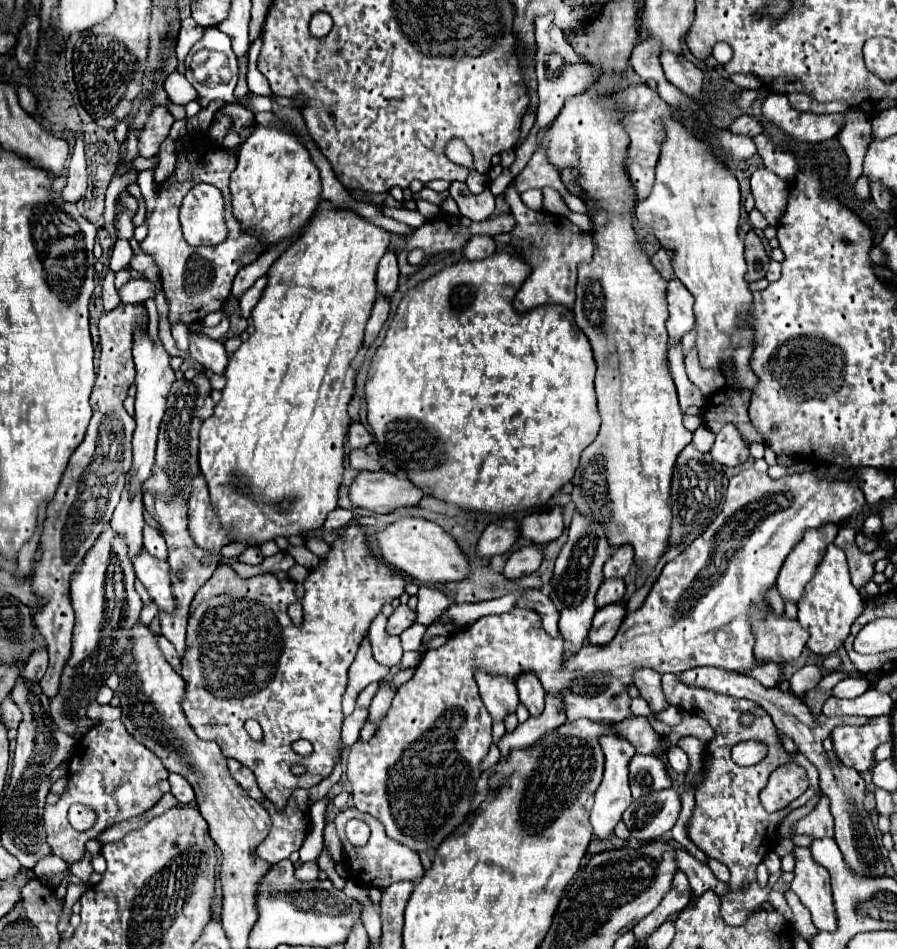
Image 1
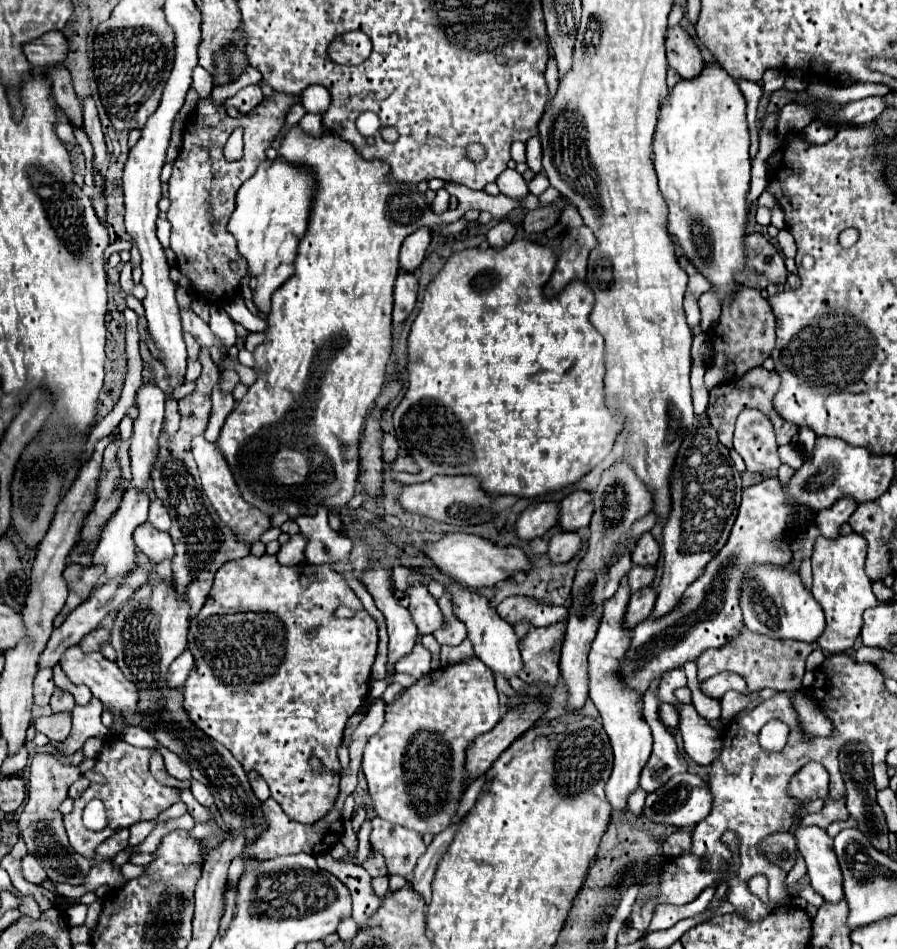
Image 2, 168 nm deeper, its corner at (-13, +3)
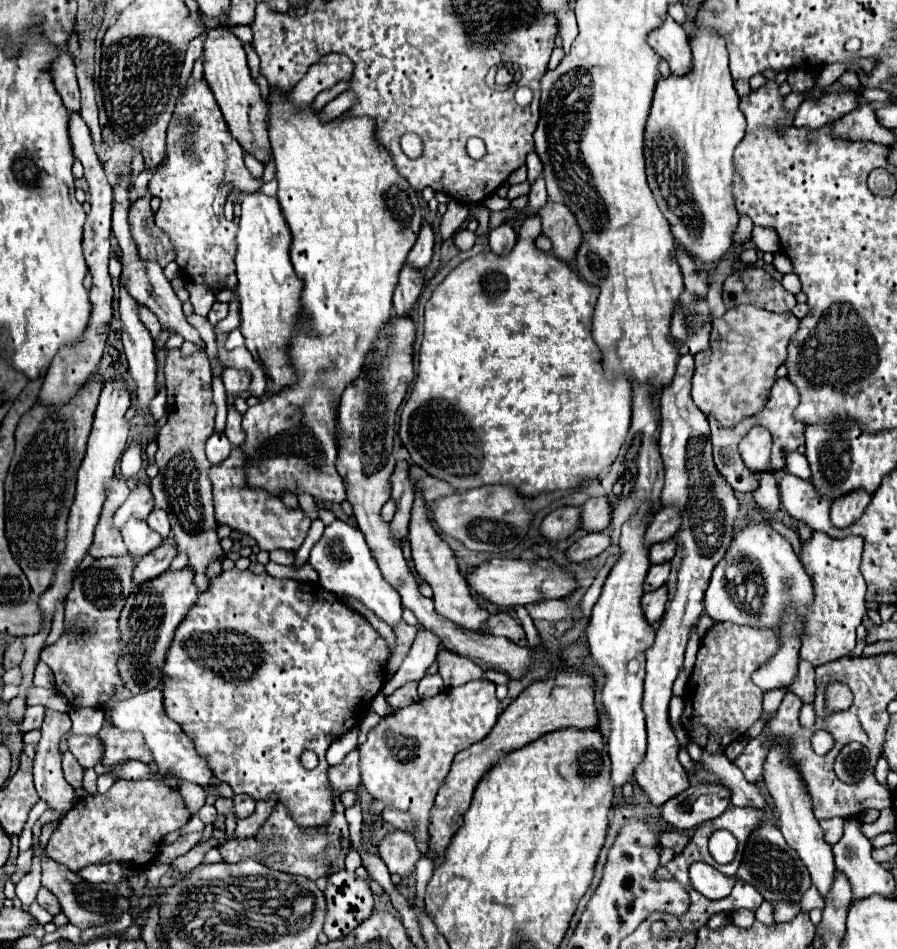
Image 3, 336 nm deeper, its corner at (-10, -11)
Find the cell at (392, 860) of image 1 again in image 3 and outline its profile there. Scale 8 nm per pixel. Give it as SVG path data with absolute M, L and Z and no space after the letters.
M406 832L388 834L384 842L378 846L378 850L390 874L400 874L402 878L414 872L414 866L422 856L416 848L416 840Z

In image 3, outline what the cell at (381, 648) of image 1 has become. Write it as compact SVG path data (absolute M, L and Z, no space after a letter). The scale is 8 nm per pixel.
M334 520L332 524L328 524L322 538L314 544L308 564L318 572L324 590L334 592L338 596L348 594L358 598L360 602L364 602L364 606L368 606L378 618L382 618L390 626L396 626L402 620L400 596L384 580L378 564L372 560L372 552L364 540L364 534L358 528L352 528L342 520Z

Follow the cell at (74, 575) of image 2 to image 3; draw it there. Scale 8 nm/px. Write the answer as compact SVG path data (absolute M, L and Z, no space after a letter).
M132 554L100 558L72 582L72 590L66 596L66 624L86 624L92 632L80 636L64 632L56 644L44 648L40 654L40 660L48 664L54 674L56 690L68 698L70 706L102 706L108 696L114 696L118 686L124 686L120 670L116 668L116 660L120 660L118 618L132 592L134 566L136 558L132 558Z

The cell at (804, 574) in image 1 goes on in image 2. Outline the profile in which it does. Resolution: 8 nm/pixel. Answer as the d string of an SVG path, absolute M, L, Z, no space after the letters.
M843 498L839 502L835 502L835 506L819 512L815 516L815 522L817 522L817 528L819 528L819 534L823 538L831 538L835 540L839 536L839 528L841 524L845 524L849 520L849 516L855 512L857 504L851 500L851 498Z

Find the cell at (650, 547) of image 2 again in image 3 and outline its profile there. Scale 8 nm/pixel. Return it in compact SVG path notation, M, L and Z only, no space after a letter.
M668 540L668 542L660 542L660 544L652 544L650 546L650 562L652 564L664 564L668 560L674 558L676 554L676 540Z

